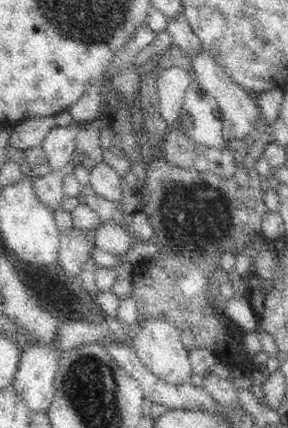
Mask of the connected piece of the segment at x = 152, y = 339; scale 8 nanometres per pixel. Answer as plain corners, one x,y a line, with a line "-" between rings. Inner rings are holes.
152,319
137,327
138,336
134,343
135,353
145,368
161,380
161,383
173,387
192,385
191,379
194,376
189,353
183,345
180,333
175,326
165,319

